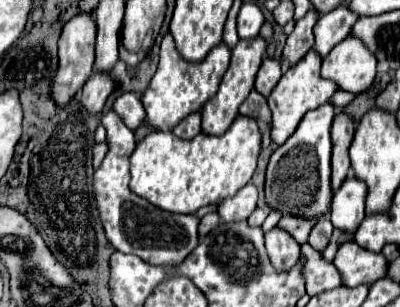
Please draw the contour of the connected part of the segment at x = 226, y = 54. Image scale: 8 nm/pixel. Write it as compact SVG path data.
M167 34L161 42L157 72L141 96L143 108L147 112L147 124L151 124L155 130L163 130L163 126L173 130L185 116L199 112L203 104L209 98L213 98L213 94L217 92L221 78L229 66L229 58L231 58L231 50L221 42L207 54L203 62L185 62L177 54L171 34Z

